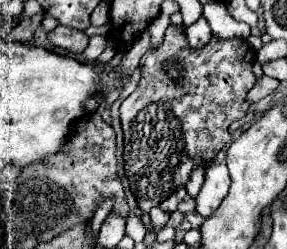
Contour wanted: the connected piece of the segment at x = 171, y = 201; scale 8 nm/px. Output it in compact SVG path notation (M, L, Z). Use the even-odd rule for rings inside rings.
M185 186L183 188L179 188L179 192L175 192L175 196L169 196L167 200L163 200L163 204L161 204L161 208L163 210L167 210L167 212L175 212L177 210L177 204L185 198Z

